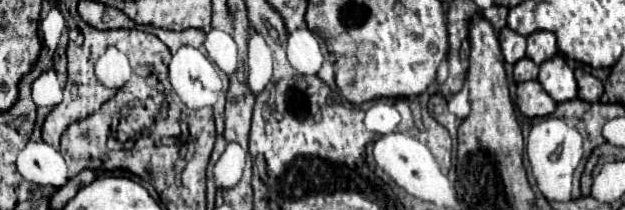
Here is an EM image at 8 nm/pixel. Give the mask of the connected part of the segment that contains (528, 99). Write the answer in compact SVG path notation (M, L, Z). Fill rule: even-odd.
M523 81L517 85L517 107L527 117L547 117L557 103L545 93L539 81Z

